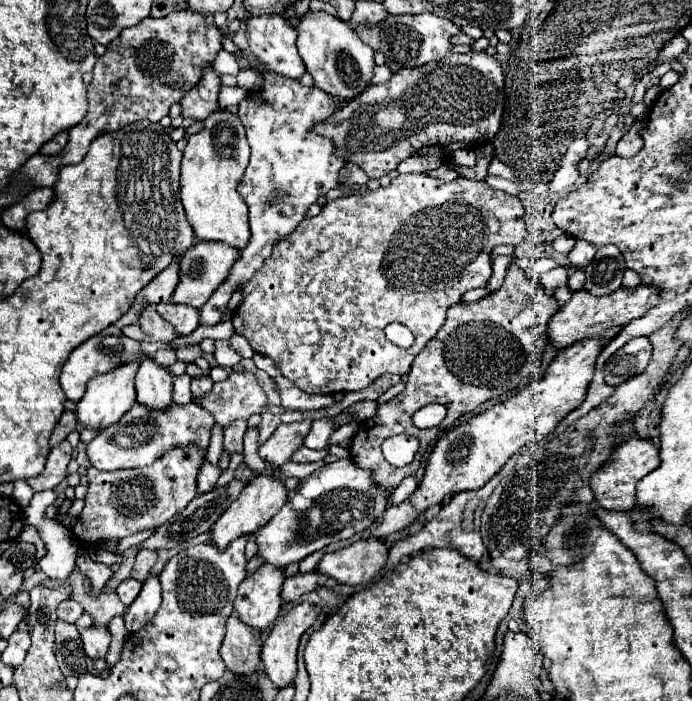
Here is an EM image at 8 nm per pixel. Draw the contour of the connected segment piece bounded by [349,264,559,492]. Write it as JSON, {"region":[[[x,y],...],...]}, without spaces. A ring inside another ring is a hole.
{"region":[[[515,264],[509,266],[505,282],[497,292],[491,292],[477,302],[457,302],[457,306],[451,306],[441,330],[415,356],[405,390],[391,402],[379,406],[373,418],[359,424],[359,432],[353,436],[349,448],[353,462],[361,468],[371,468],[373,478],[387,492],[397,488],[405,476],[417,472],[421,456],[427,452],[429,442],[433,442],[433,438],[439,434],[439,428],[417,432],[421,448],[415,454],[415,460],[403,468],[387,464],[381,454],[383,440],[399,432],[413,434],[413,414],[427,404],[446,406],[447,415],[453,424],[457,418],[469,414],[479,404],[511,394],[539,366],[547,344],[547,322],[557,310],[557,300]]]}

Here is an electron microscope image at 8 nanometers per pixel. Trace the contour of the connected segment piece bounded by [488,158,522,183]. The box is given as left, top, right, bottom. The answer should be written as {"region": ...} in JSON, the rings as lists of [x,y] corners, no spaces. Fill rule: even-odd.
{"region":[[[493,158],[493,160],[491,161],[488,168],[488,173],[499,176],[503,179],[517,181],[519,183],[522,182],[520,178],[516,176],[515,172],[513,172],[512,168],[509,168],[509,166],[499,161],[497,158]]]}

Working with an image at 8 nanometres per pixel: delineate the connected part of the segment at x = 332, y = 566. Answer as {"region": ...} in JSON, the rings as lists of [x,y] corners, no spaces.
{"region":[[[379,538],[359,540],[349,548],[325,554],[317,570],[341,584],[367,584],[387,562],[387,546]]]}

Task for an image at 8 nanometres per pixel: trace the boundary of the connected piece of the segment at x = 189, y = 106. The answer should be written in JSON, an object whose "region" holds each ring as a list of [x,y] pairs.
{"region":[[[209,66],[207,70],[203,70],[201,82],[183,96],[181,116],[191,120],[205,120],[211,112],[219,110],[219,104],[217,104],[219,88],[221,88],[219,74]]]}

